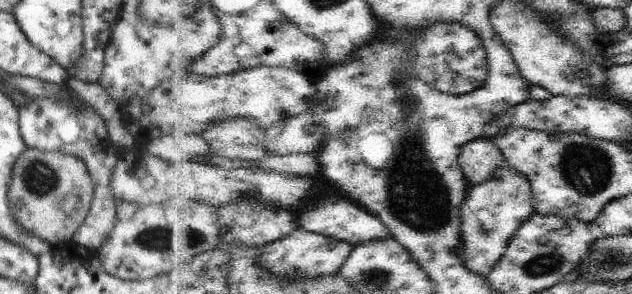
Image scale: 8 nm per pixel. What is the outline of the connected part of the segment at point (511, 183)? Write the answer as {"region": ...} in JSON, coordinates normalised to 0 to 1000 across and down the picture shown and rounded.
{"region":[[[804,568],[788,578],[782,605],[766,626],[747,633],[741,673],[731,707],[731,823],[734,823],[734,898],[766,939],[775,946],[782,912],[791,898],[797,864],[807,844],[807,823],[823,776],[842,748],[850,724],[843,626],[823,592],[816,571]]]}

